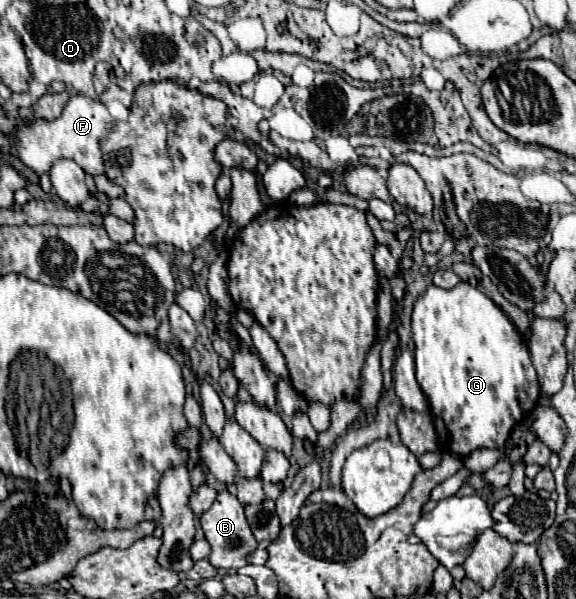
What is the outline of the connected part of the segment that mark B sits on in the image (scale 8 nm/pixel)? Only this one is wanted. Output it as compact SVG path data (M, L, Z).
M228 490L218 492L218 496L216 496L214 504L210 506L210 510L206 510L200 516L200 526L204 530L204 538L212 546L208 562L214 568L236 568L238 570L238 568L242 568L242 566L248 564L248 556L258 548L258 540L254 540L254 534L250 532L250 526L246 522L244 506Z

